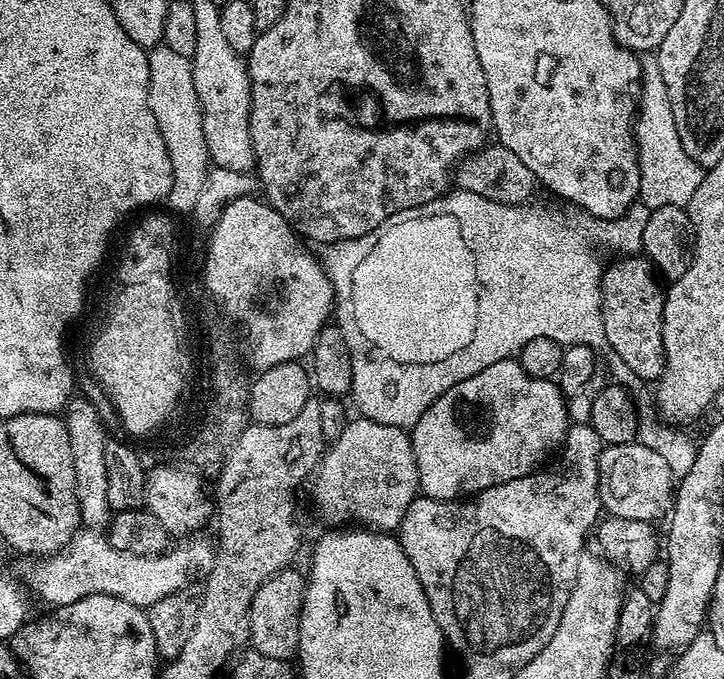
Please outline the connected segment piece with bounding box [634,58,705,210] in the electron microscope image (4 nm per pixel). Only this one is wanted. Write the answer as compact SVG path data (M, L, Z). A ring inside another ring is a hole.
M655 58L643 61L640 74L640 103L634 121L636 157L640 167L639 199L653 210L664 206L684 208L694 198L694 190L702 186L705 169L694 162L678 138L678 126L674 126L674 110L670 110L670 94L662 82L660 67Z

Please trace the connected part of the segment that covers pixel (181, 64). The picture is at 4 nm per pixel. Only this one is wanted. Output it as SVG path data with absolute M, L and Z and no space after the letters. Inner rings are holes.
M157 46L148 57L148 115L155 125L163 154L171 168L171 188L166 197L176 212L191 213L199 190L210 168L207 146L203 140L200 107L194 94L192 66L189 57L179 56L174 49Z

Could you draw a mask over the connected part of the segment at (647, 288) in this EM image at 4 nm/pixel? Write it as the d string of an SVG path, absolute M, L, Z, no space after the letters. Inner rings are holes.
M628 254L623 258L616 258L606 272L612 275L612 284L616 289L613 292L605 291L600 297L600 309L604 311L605 321L624 320L624 325L616 324L606 327L606 338L608 339L608 348L613 352L634 375L640 380L659 381L660 375L664 372L664 343L662 342L662 322L664 321L664 298L665 289L660 289L658 281L652 277L654 268L651 263L643 255ZM628 299L628 308L620 305L620 300Z

